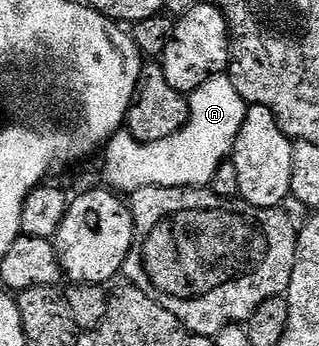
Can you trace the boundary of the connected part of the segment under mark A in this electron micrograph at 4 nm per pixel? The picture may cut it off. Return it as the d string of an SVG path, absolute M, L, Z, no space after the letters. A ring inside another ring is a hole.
M228 73L216 74L199 89L188 95L189 119L175 136L167 140L140 142L122 128L104 147L105 178L117 192L132 192L152 186L196 186L205 188L212 183L215 172L232 155L239 128L245 119L246 102L235 92Z

